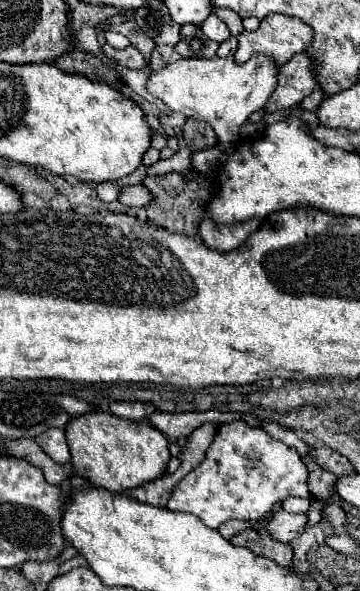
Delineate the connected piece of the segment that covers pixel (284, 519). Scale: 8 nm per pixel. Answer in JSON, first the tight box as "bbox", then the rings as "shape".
{"bbox":[268,509,308,543],"shape":[[[284,509],[274,515],[274,519],[268,523],[268,531],[274,539],[282,543],[290,543],[292,539],[300,537],[308,525],[308,515],[306,513],[286,513]]]}

